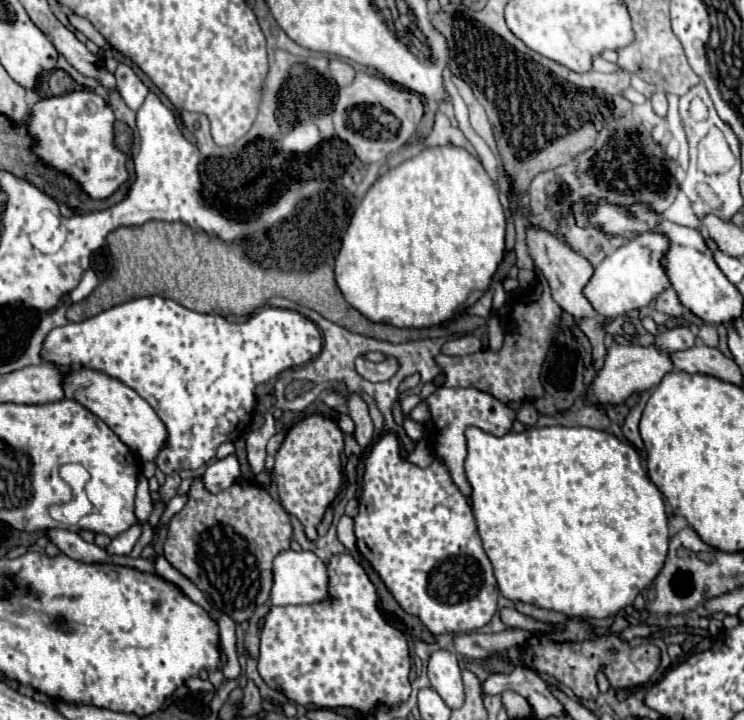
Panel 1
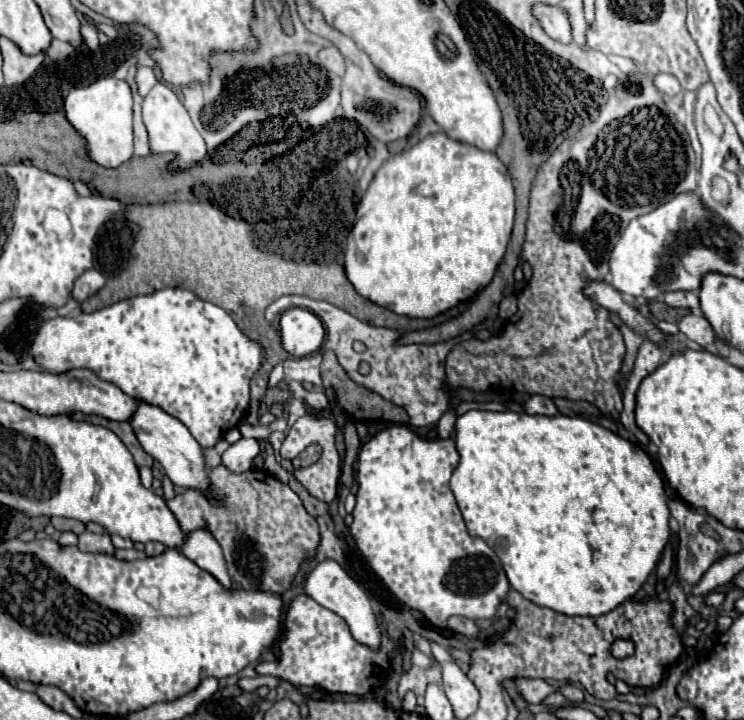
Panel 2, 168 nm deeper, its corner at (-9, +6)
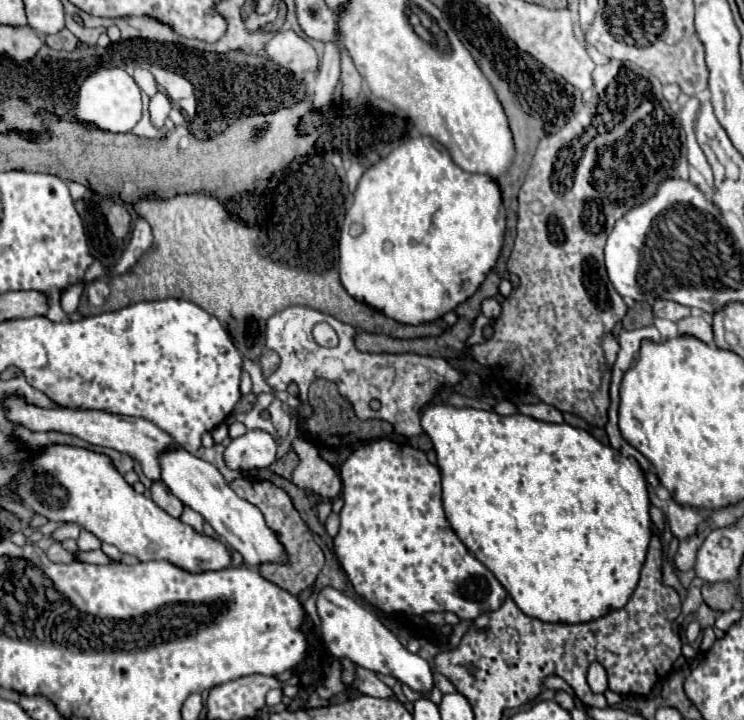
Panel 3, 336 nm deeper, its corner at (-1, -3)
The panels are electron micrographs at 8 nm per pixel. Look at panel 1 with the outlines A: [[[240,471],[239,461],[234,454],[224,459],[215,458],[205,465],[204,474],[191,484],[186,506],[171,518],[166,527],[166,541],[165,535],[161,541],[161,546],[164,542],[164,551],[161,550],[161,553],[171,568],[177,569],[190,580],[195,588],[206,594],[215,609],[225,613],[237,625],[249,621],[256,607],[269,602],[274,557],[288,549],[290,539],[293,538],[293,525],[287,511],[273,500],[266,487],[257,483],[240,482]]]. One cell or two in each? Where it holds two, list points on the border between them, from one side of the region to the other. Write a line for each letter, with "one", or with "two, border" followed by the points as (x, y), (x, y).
A: two, border (201, 478), (203, 486), (213, 493), (220, 492), (228, 488), (235, 481), (238, 481)

